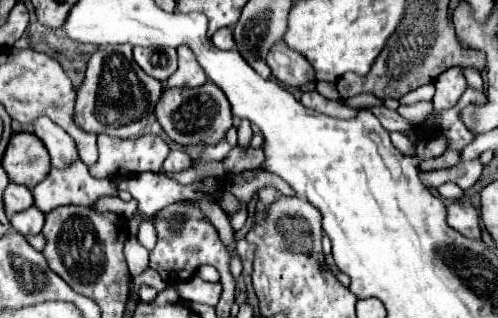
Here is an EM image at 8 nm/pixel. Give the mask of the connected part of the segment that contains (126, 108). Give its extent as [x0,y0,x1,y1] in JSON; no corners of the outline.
[74,45,162,139]

